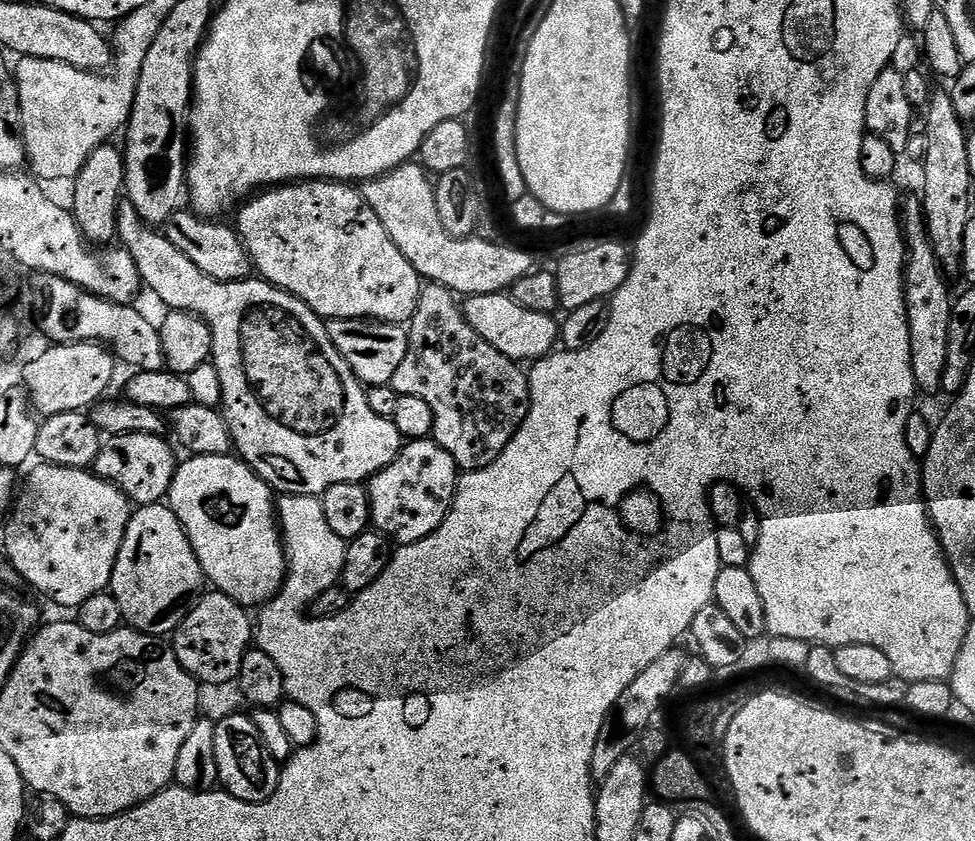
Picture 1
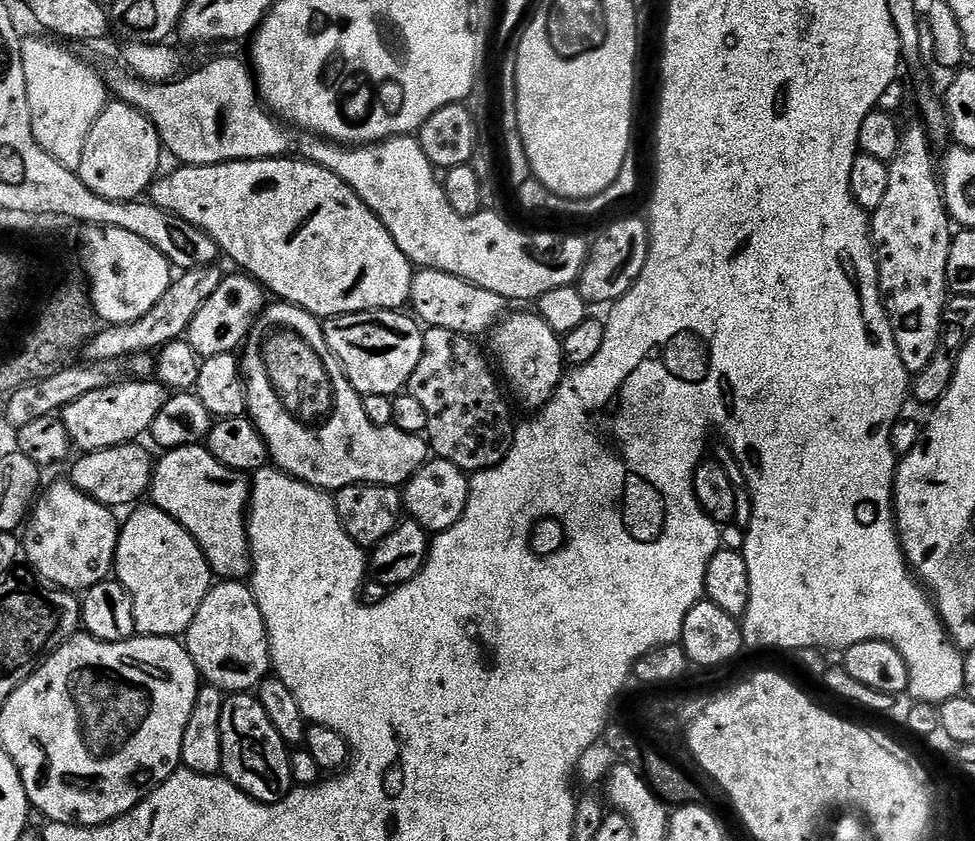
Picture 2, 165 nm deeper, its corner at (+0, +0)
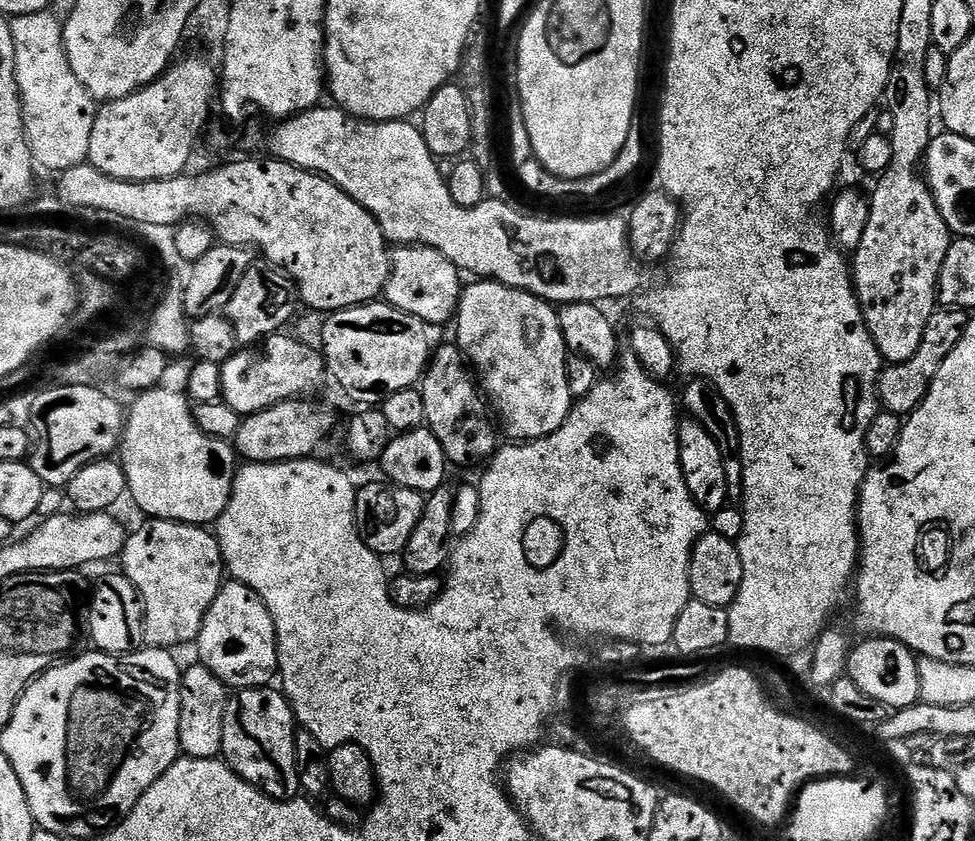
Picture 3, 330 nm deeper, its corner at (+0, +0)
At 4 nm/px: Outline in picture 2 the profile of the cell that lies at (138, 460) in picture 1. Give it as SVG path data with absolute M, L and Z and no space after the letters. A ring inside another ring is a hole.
M133 442L130 444L123 444L122 446L110 446L106 450L86 452L77 455L75 459L71 461L71 464L73 464L70 483L72 483L79 492L86 494L90 498L94 498L94 502L104 504L107 508L121 510L120 508L125 507L124 509L127 509L129 506L135 505L137 502L140 502L135 502L135 500L140 500L143 496L145 499L145 497L149 495L154 471L154 456L151 456L142 445L143 443Z

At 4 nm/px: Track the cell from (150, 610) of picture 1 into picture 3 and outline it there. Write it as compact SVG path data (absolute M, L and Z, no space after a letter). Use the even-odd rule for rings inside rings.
M149 519L136 533L124 541L122 561L123 575L140 591L144 601L144 644L149 648L176 650L179 644L191 645L200 636L202 622L218 598L220 588L226 583L224 559L220 553L220 541L207 527L182 524L179 520Z

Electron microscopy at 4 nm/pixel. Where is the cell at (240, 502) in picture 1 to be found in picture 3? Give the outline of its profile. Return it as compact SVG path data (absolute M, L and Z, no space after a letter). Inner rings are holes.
M157 386L149 390L149 392L141 392L135 397L136 400L126 412L126 419L124 422L124 435L120 438L120 447L118 449L118 463L124 468L126 474L126 482L128 483L128 496L133 500L142 511L145 512L145 517L155 518L157 520L179 520L182 524L195 524L197 526L212 526L215 525L217 518L224 513L226 506L230 502L230 494L232 487L236 481L236 474L238 471L238 456L234 451L233 445L226 440L219 440L213 436L208 436L202 431L194 422L189 405L184 405L186 396L183 391L171 392L165 386Z

